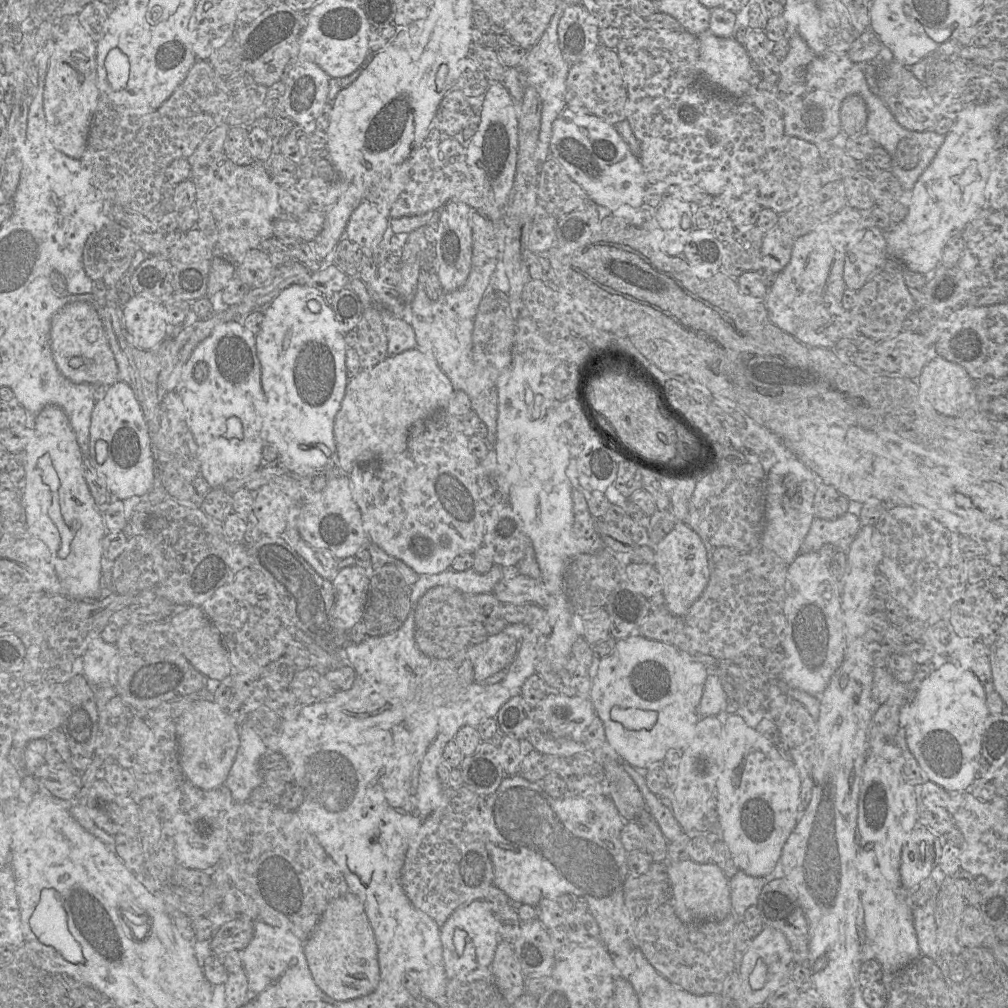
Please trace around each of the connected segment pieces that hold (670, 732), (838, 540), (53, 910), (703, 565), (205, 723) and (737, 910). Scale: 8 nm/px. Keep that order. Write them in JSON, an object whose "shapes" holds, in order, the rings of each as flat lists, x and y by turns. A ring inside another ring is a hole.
{"shapes":[[[630,635,629,637,618,640,614,651,606,658,600,659,600,666,598,674,592,680,591,691,589,699,591,700,596,715,601,719,605,728,606,741,613,749,618,753,623,762,628,763,634,768,646,768,648,769,656,762,662,762,666,755,671,751,679,751,692,742,694,738,693,727,705,719,706,717,700,717,699,705,702,698,704,685,708,676,708,670,702,663,695,661,689,655,681,652,676,647,660,642,648,639,642,635]],[[846,512,835,520,814,518,800,553,818,552,825,544,832,544,846,553,861,526,859,517,851,512]],[[46,888,41,891,29,923,42,944,53,947,71,963,83,962,81,946,68,930,66,912,55,890]],[[677,522,673,529,654,547,655,567,662,579,662,594,669,612,684,617,703,593,710,576,706,549,689,526]],[[213,699,195,701,175,722,179,761,187,780,202,790,223,785,235,760,239,744,239,726]],[[739,870,730,879,732,913,741,918,750,906,757,905,759,895,765,884,765,877,750,876]]]}

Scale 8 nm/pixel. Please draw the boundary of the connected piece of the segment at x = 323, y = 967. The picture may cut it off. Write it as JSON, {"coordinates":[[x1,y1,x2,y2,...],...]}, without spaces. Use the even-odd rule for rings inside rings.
{"coordinates":[[350,891,328,904,311,936,304,943,304,953,315,983,335,1000,363,997,378,986,380,968,374,932,362,902]]}

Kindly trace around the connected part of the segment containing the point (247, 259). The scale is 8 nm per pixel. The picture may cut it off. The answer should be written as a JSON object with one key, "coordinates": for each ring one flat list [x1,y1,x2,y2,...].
{"coordinates":[[260,248,252,249,236,263,236,276,252,288,263,284,275,268,266,252]]}

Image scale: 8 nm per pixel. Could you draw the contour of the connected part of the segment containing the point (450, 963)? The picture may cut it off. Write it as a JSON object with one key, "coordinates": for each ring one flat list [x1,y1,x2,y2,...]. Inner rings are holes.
{"coordinates":[[474,900,455,910,440,927,440,937,444,968,449,980,470,973,475,968,491,971,500,938,497,922,486,900]]}

